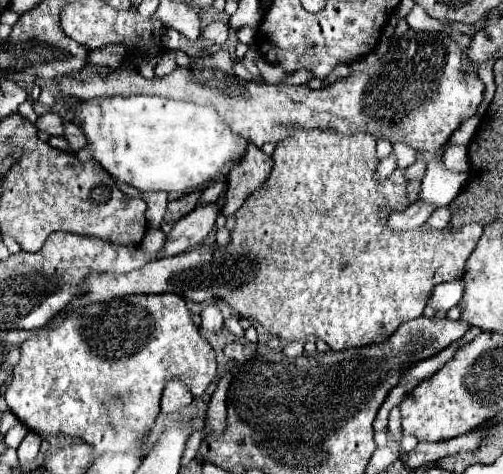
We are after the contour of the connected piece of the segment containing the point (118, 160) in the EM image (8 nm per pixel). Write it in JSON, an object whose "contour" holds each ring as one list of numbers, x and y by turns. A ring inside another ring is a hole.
{"contour":[[113,96,79,102,73,106,73,122,81,126,91,158,97,160,113,178,143,192,191,192,217,180,229,162,239,158,237,136,223,118,209,106,177,102,157,96]]}

